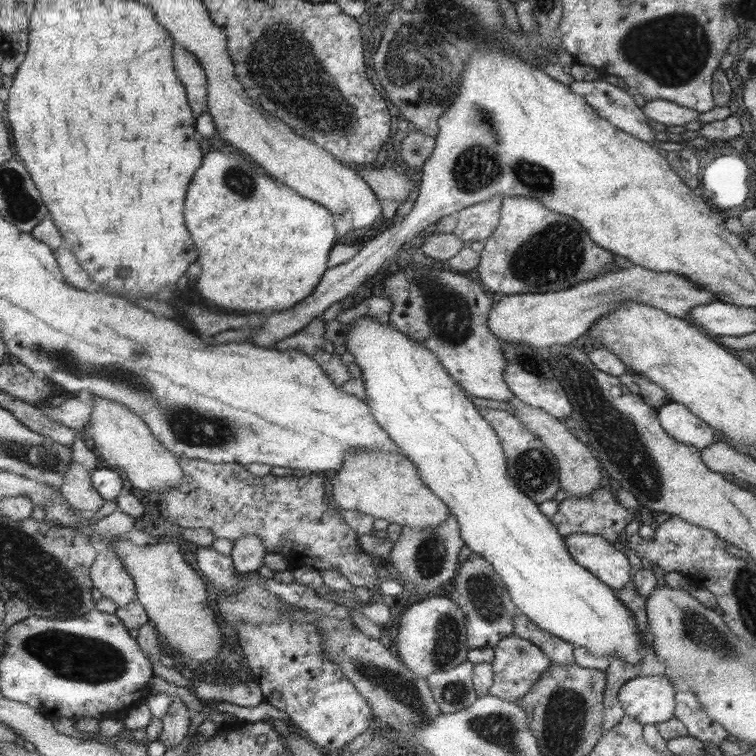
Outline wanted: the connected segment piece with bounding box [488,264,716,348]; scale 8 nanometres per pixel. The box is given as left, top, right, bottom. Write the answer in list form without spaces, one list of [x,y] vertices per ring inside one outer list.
[[[630,264],[616,271],[581,281],[567,290],[496,297],[495,304],[488,314],[488,327],[501,342],[521,343],[533,348],[555,344],[569,345],[571,341],[588,333],[594,322],[604,314],[613,312],[628,300],[644,303],[645,306],[663,310],[665,314],[683,318],[694,306],[715,301],[716,294],[711,294],[704,287],[696,286],[695,282],[683,275],[645,270],[644,267]]]

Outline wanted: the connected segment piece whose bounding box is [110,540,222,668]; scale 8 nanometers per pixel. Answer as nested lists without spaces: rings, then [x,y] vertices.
[[[127,540],[110,542],[113,552],[117,553],[124,564],[125,571],[136,583],[137,602],[143,608],[154,630],[171,648],[189,659],[190,667],[201,667],[206,660],[215,658],[221,649],[221,632],[215,624],[211,610],[207,608],[205,586],[201,578],[185,564],[179,554],[179,545],[153,544],[135,546]]]

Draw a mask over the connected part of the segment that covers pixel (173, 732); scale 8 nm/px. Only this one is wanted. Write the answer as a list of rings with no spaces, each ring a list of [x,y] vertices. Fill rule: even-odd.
[[[173,698],[166,710],[166,715],[161,719],[162,729],[157,735],[157,741],[169,750],[177,746],[187,736],[190,716],[187,708],[180,700]]]

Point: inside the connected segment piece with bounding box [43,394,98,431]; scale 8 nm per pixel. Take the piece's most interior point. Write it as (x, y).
(75, 413)

